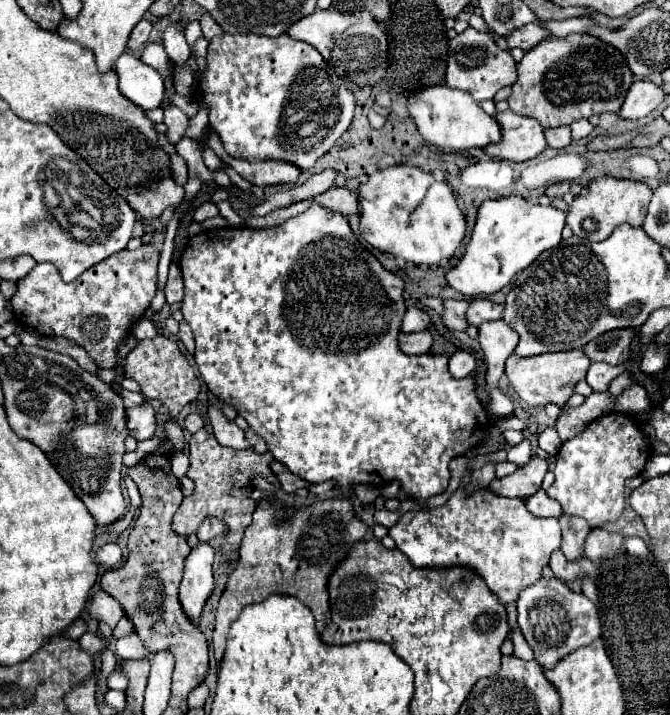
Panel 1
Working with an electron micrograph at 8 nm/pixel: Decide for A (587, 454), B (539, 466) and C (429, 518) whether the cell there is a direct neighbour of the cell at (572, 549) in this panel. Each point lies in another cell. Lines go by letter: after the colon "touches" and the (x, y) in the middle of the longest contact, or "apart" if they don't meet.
A: touches (580, 517)
B: apart
C: touches (560, 532)

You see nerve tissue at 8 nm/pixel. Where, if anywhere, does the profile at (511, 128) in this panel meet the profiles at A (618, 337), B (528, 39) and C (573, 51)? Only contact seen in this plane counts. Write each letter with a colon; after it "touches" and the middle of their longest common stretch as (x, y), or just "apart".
A: apart
B: apart
C: touches (528, 116)

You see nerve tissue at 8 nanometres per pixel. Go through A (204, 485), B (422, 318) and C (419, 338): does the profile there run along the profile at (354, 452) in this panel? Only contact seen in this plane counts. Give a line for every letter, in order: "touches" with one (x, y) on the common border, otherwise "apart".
A: touches (270, 454)
B: touches (402, 319)
C: touches (408, 353)

